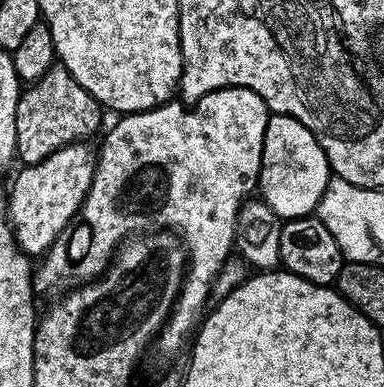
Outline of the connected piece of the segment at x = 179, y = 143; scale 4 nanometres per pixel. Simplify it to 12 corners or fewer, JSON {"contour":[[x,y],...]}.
{"contour":[[251,88],[115,119],[35,291],[177,230],[160,333],[185,349],[259,187],[271,113]]}

